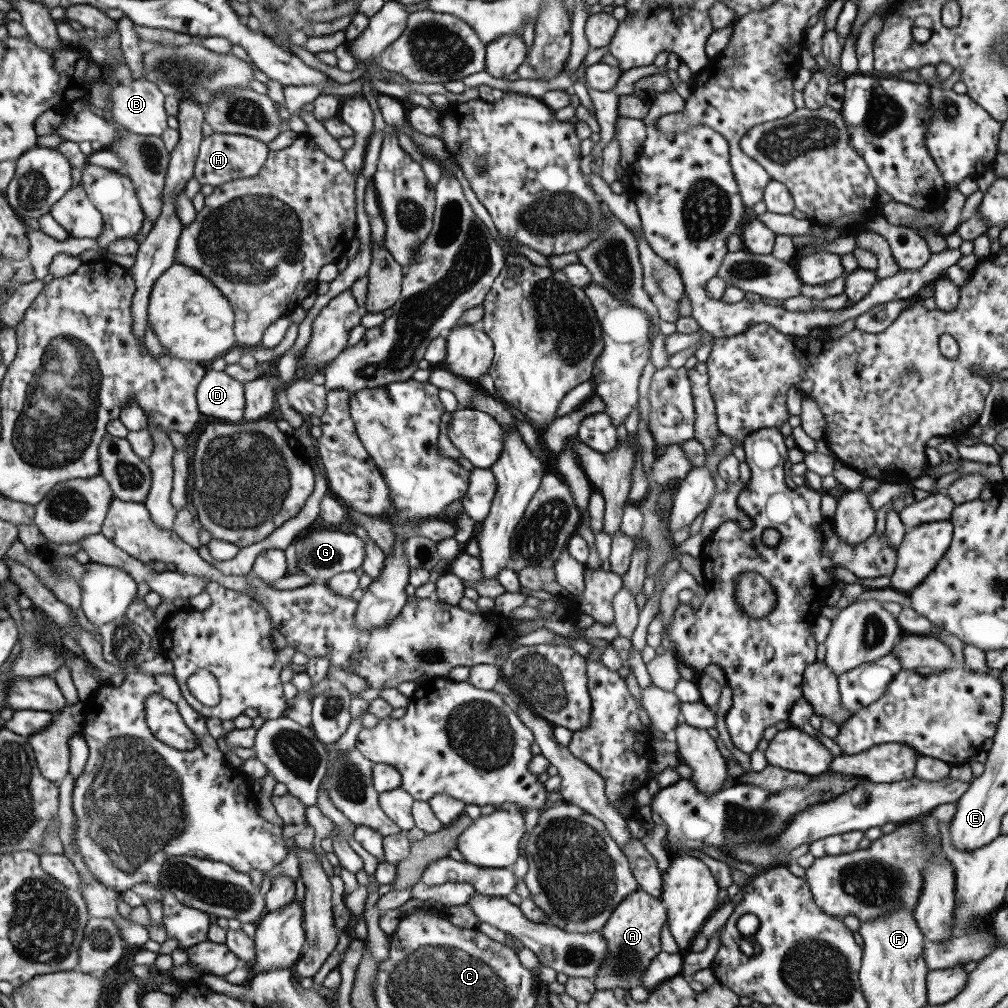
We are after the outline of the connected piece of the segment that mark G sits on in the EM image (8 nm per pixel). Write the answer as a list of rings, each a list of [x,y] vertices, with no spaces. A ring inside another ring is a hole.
[[[315,530],[303,538],[296,539],[296,567],[303,574],[317,582],[324,583],[331,576],[351,574],[361,567],[365,559],[365,544],[361,537],[353,533],[331,530]]]

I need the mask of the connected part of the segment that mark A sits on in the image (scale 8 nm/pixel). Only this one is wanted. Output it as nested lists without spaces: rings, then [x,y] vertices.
[[[641,889],[627,895],[613,911],[600,933],[607,941],[607,954],[592,977],[594,988],[597,991],[611,990],[612,988],[630,988],[639,985],[639,977],[645,971],[649,961],[659,953],[659,932],[666,922],[666,910],[662,902],[643,892]]]

